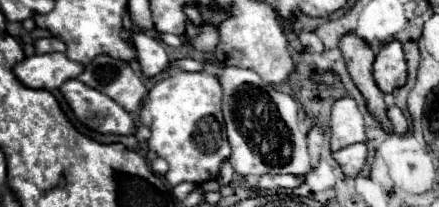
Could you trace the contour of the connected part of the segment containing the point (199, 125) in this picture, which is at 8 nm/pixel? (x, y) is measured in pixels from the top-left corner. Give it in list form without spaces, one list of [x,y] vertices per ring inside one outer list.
[[[176,71],[156,81],[156,85],[150,89],[148,101],[142,105],[140,111],[140,121],[152,131],[148,147],[170,165],[166,179],[172,187],[184,181],[200,185],[204,181],[218,179],[222,161],[230,157],[220,99],[222,87],[218,79],[204,71]]]

